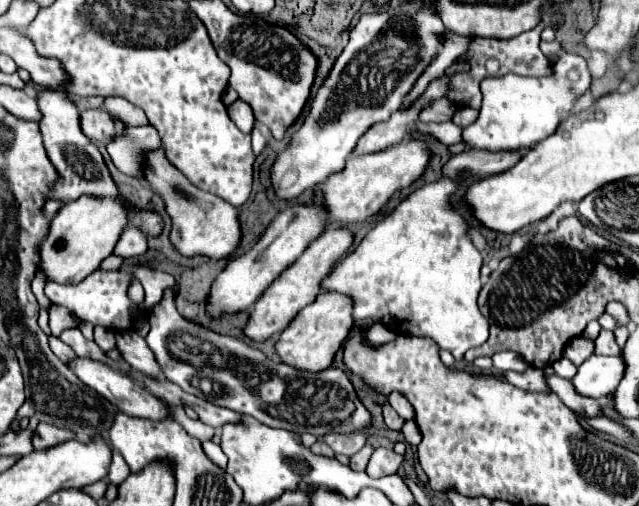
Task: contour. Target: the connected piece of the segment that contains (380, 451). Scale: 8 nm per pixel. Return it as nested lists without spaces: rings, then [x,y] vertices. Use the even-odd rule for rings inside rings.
[[[377,448],[373,452],[373,456],[371,456],[371,460],[369,460],[367,474],[373,476],[373,478],[395,474],[403,461],[404,457],[399,456],[393,450],[389,450],[389,448]]]

